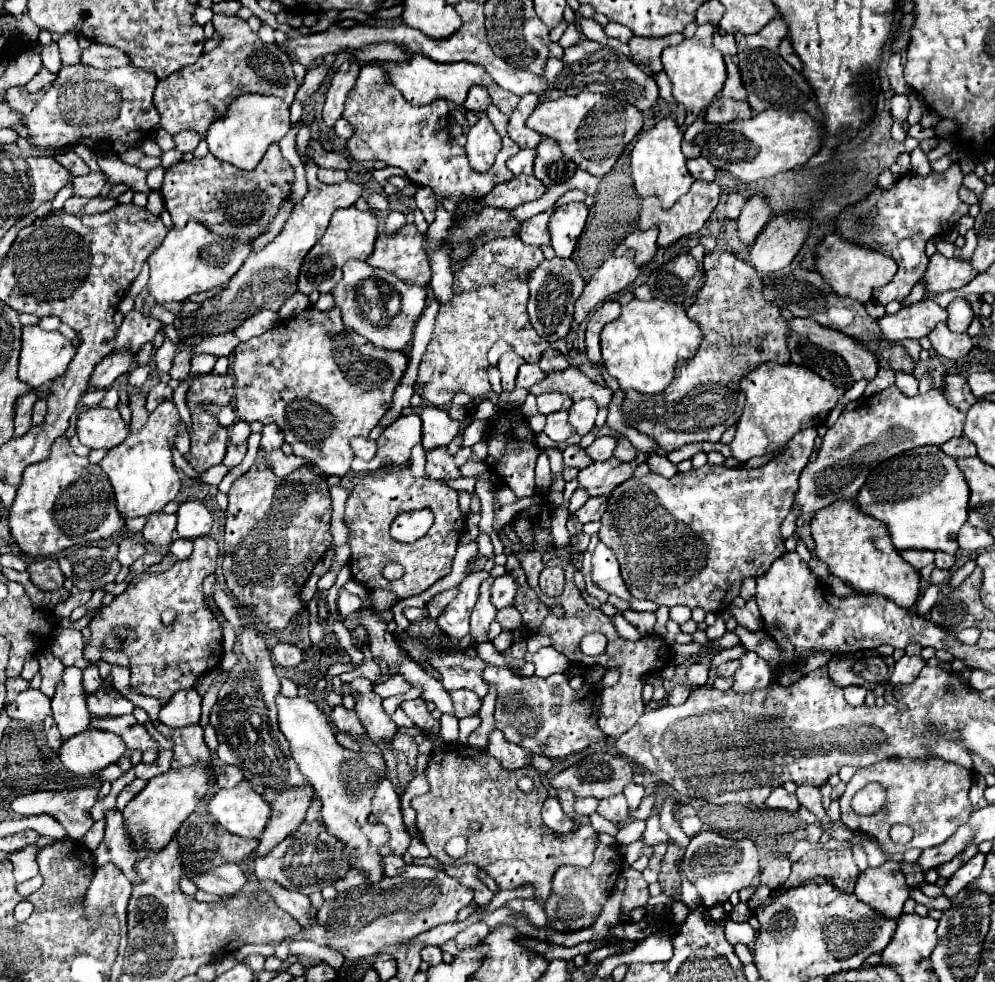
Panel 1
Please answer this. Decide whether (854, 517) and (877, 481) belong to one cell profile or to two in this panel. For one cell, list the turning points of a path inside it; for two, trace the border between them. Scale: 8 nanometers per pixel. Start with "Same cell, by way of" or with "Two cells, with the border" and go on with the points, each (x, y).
Two cells, with the border (855, 498), (860, 510), (864, 514), (869, 514), (885, 522), (885, 527), (889, 528), (893, 547), (901, 553)

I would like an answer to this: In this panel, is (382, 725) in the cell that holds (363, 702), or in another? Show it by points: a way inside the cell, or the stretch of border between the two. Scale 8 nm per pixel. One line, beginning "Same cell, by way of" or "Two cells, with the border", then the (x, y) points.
Same cell, by way of (372, 713)

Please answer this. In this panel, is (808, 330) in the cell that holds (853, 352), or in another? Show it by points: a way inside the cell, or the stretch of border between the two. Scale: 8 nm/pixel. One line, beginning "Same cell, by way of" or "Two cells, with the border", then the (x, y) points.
Same cell, by way of (828, 346)

